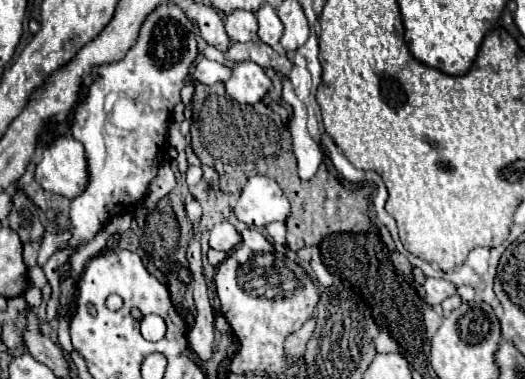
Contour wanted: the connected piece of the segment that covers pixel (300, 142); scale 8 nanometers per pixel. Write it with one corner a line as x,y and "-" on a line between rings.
281,77
281,79
283,79
283,99
293,107
293,119
291,119
289,131
293,137
293,151
299,161
299,177
311,179
323,161
323,153
307,131
307,125
305,125
307,123
307,109
299,101
299,97
295,95
293,83
289,81
289,77

